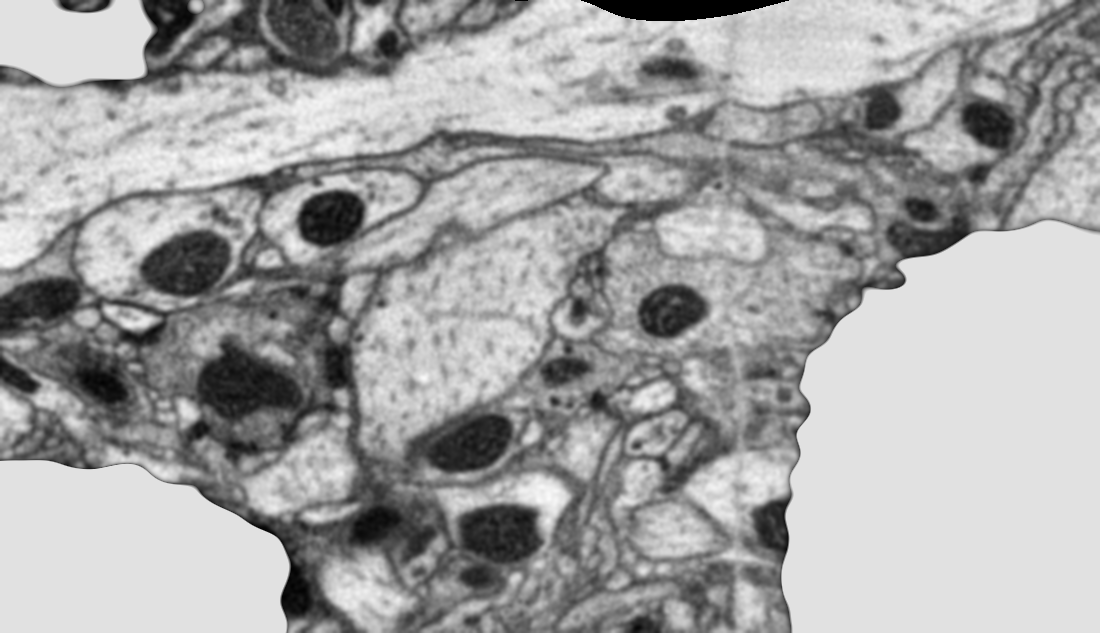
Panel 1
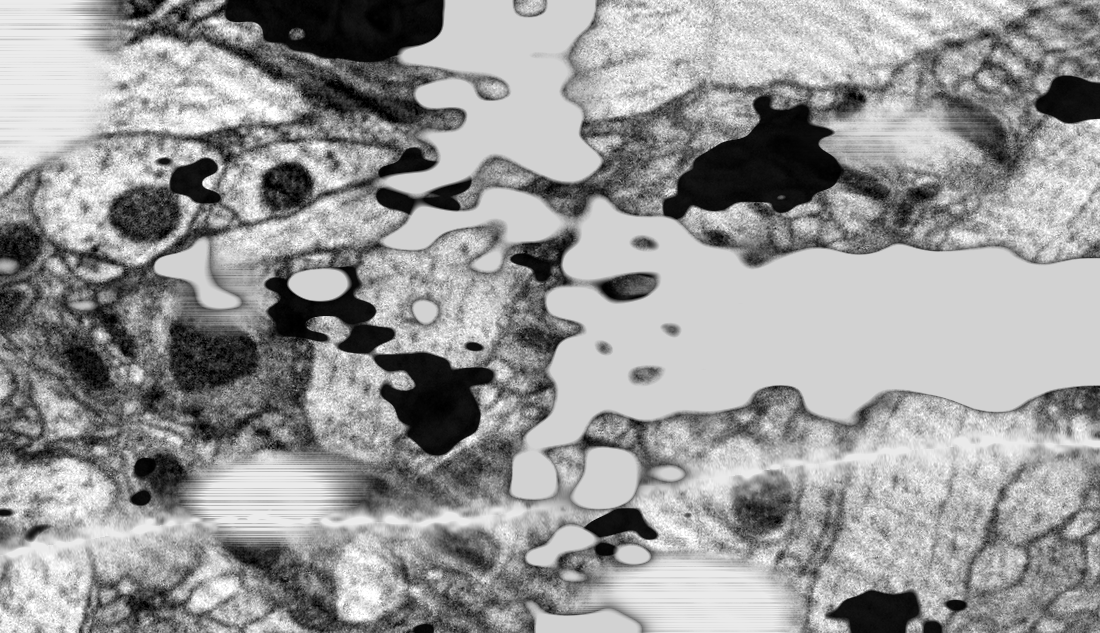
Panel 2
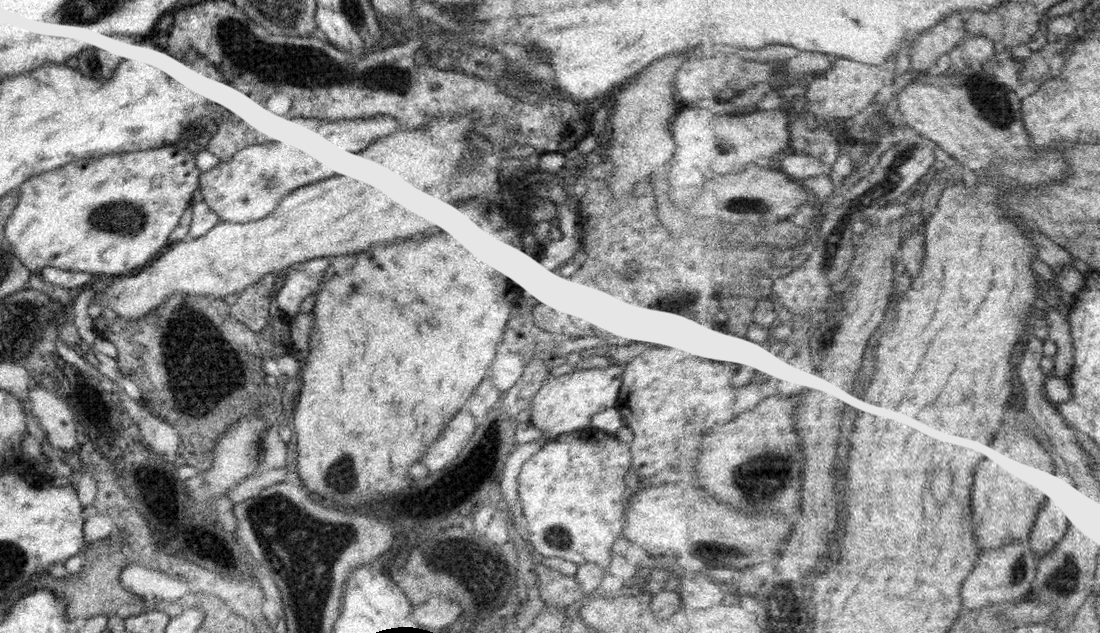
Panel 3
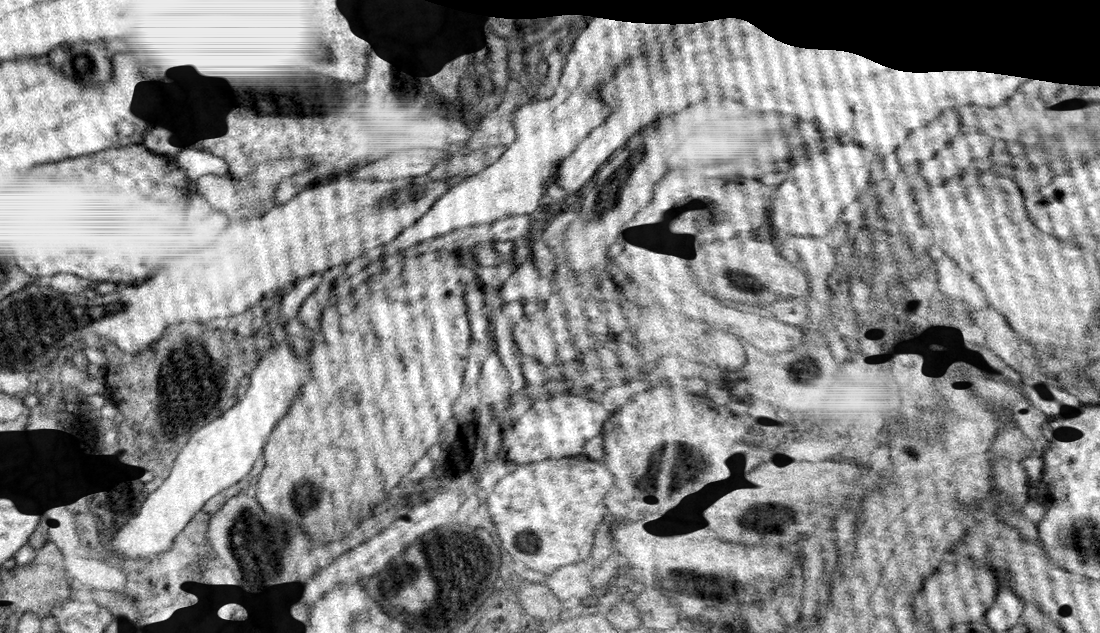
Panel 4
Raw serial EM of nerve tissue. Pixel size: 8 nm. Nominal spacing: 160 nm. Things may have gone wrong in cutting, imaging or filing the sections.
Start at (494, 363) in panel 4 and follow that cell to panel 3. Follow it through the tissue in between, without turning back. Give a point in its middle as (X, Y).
(506, 371)

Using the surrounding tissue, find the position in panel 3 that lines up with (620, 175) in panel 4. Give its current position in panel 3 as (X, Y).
(627, 116)

